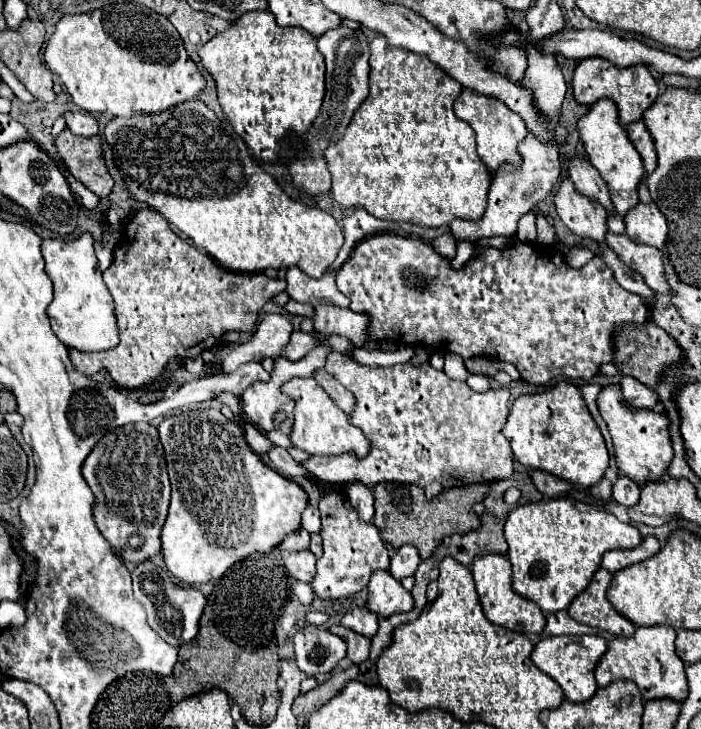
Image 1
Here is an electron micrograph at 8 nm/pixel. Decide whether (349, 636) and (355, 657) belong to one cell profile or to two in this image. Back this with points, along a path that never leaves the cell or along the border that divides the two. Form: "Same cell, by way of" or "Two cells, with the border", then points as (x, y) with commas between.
Same cell, by way of (352, 648)

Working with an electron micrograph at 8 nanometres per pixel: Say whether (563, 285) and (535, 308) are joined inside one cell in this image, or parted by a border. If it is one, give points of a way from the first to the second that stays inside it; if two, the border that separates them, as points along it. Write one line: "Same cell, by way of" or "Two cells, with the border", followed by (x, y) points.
Same cell, by way of (560, 282), (560, 291)

